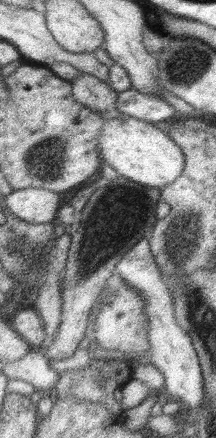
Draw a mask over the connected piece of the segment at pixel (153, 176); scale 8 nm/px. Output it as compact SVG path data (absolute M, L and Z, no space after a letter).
M110 119L104 121L104 127L98 135L98 147L102 163L110 165L118 177L134 181L144 187L164 187L174 183L184 171L184 153L182 149L164 133L164 129L154 129L154 125L128 119Z

